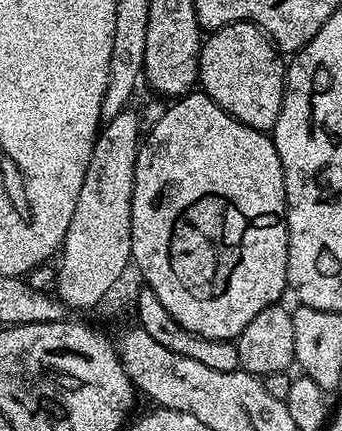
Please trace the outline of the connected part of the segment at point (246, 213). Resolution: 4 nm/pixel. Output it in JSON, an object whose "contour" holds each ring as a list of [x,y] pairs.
{"contour":[[[193,89],[186,95],[181,95],[175,100],[173,107],[168,107],[160,115],[160,120],[152,127],[152,132],[143,136],[140,144],[140,150],[136,152],[136,168],[134,169],[134,189],[132,190],[132,263],[134,267],[140,270],[140,275],[145,279],[147,290],[154,293],[154,297],[158,297],[158,301],[162,301],[162,306],[166,308],[166,313],[170,313],[170,317],[174,317],[174,321],[178,321],[178,325],[182,325],[182,329],[186,329],[190,333],[194,333],[198,337],[206,337],[207,339],[227,339],[234,341],[242,333],[242,329],[246,329],[246,325],[250,325],[250,321],[254,321],[254,317],[258,317],[258,313],[262,313],[262,309],[279,304],[280,299],[289,290],[288,286],[288,206],[286,205],[286,185],[284,184],[284,174],[282,173],[282,161],[278,157],[278,149],[274,149],[274,141],[271,134],[255,131],[250,125],[242,125],[242,121],[238,121],[234,117],[230,117],[230,113],[226,113],[226,109],[222,109],[218,105],[214,105],[214,101],[210,96],[204,94],[203,90]]]}

